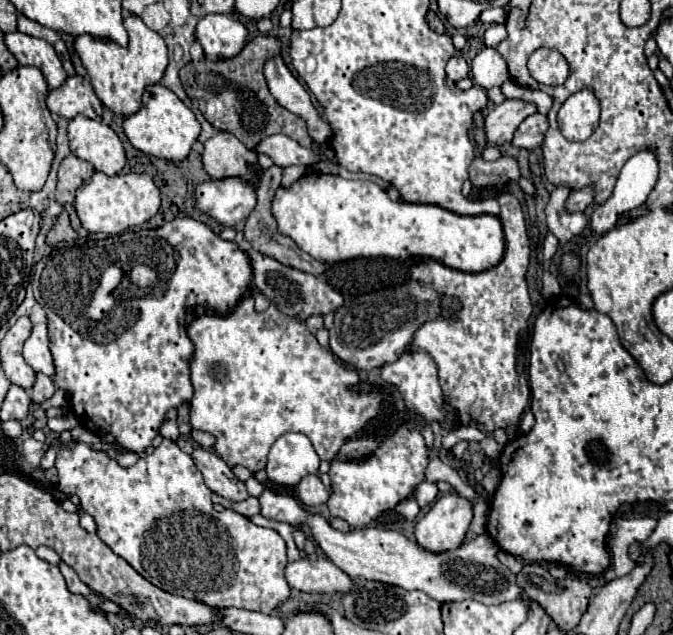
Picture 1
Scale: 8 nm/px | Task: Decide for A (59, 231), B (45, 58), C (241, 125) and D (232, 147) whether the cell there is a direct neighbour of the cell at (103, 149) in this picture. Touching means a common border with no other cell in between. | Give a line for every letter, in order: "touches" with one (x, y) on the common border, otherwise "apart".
A: apart
B: apart
C: apart
D: apart

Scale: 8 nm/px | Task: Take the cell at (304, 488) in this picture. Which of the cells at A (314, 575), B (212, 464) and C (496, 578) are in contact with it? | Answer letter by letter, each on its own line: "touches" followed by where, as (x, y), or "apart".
A: apart
B: apart
C: touches (300, 500)

